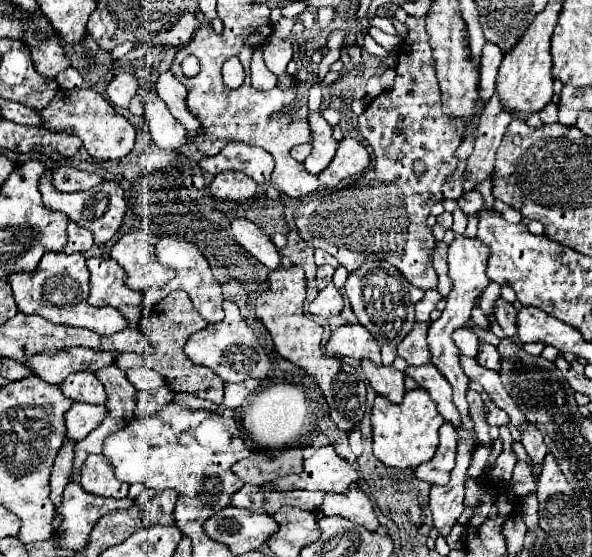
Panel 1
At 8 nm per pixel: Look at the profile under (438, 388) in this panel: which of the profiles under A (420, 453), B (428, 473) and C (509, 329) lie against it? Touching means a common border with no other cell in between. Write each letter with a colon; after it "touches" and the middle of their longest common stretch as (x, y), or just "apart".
A: touches (433, 401)
B: touches (452, 425)
C: apart

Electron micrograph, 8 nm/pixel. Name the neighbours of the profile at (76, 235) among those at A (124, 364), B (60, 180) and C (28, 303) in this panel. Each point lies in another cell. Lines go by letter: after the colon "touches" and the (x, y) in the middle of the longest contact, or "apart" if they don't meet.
A: apart
B: apart
C: touches (73, 253)

